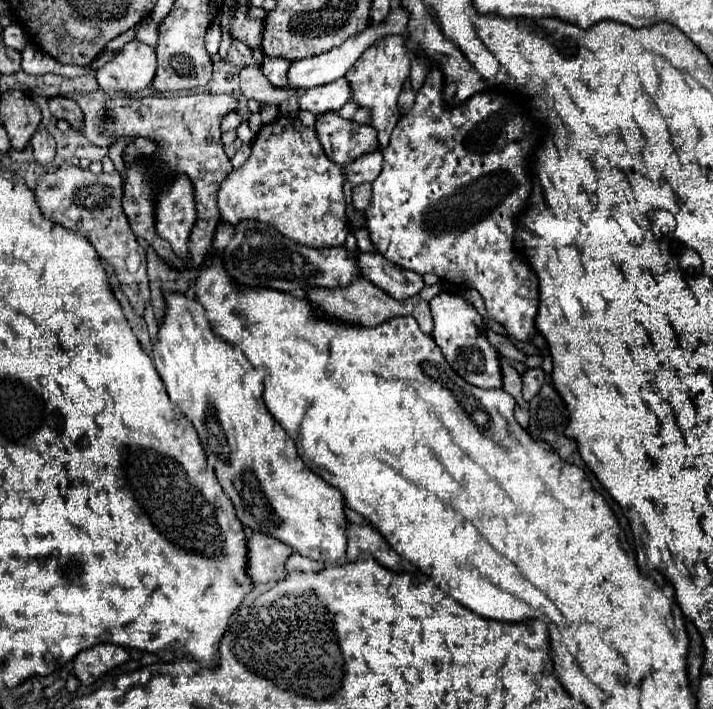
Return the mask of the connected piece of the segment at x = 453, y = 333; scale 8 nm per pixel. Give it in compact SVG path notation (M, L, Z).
M439 294L431 302L431 314L433 314L433 340L441 348L445 360L449 366L469 384L477 388L501 388L501 366L499 366L499 354L497 350L483 338L485 322L479 316L479 312L465 302L463 298L455 294Z

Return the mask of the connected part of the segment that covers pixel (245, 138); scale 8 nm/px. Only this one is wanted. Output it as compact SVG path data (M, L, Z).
M247 121L241 122L236 130L238 138L244 143L249 146L252 146L255 142L256 134L251 131L248 126Z

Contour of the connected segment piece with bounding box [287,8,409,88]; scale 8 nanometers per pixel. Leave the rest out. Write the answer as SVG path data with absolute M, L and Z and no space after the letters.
M393 8L383 22L371 24L365 32L351 36L347 42L343 42L343 46L339 46L339 48L335 48L335 50L329 50L327 54L319 54L319 56L315 56L315 58L305 58L305 60L293 62L291 68L289 68L289 74L287 74L289 86L291 86L291 88L315 88L315 86L329 84L329 82L333 82L333 80L343 78L343 74L347 74L347 70L357 62L357 58L359 58L369 46L373 46L377 40L381 40L381 38L385 38L385 36L389 36L389 34L403 34L403 30L407 28L407 18L409 18L409 14L407 14L405 10Z

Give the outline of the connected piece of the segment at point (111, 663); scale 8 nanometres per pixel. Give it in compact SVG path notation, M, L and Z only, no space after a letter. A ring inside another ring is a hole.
M97 644L93 648L87 648L77 654L73 660L73 674L77 680L85 686L93 684L101 674L115 668L117 664L125 662L129 658L129 652L115 644Z

